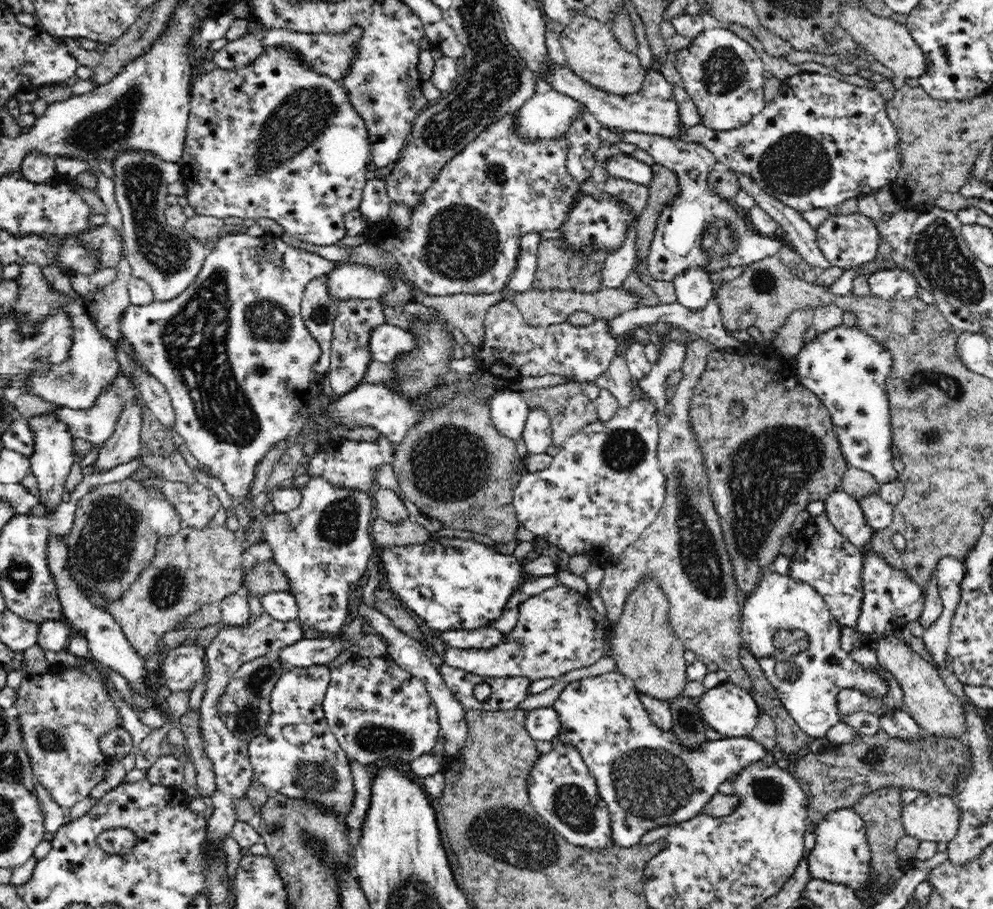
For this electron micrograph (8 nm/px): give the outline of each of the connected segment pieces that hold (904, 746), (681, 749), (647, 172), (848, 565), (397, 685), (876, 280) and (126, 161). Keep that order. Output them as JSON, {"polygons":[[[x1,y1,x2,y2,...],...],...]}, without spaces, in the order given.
{"polygons":[[[884,729,875,735,856,733,833,752,810,752,791,763,795,765,790,772,808,797,807,820,815,825,829,812,850,809,860,797,882,788,919,790,922,793,936,790,940,795,949,795,954,789,962,788,973,768,972,751,950,735,930,736,926,742,912,744,896,740,896,737,888,738]],[[622,672,604,673,570,682,554,702,553,709,561,719,557,736,563,743,570,743,582,755,583,761,596,778,601,797,609,807,611,818,611,844,613,847,630,848,653,829,675,826,703,812,706,803,718,793,722,782,732,781,735,774,746,764,770,757,764,743,746,737,711,740,690,750,682,745,675,732,666,731,652,723,643,707,639,694]],[[616,155,609,157,606,161,605,167,609,177,623,178,648,186,653,179,651,166,630,155]],[[825,511,811,517,809,523,799,532,800,542,806,544,806,552,800,560,792,562,787,575,793,581,803,581,814,588,828,604,831,617,838,625,854,629,862,614,864,583,862,569,865,568,865,549,856,547,828,521]],[[387,655,376,658,352,656,349,661,334,666,323,701,323,711,342,750,351,761,358,761,362,768,378,760,410,762,422,758,432,752,441,729,436,705,425,685]],[[903,268,878,269,868,279,871,294,882,300,914,298,918,290,916,277]],[[132,151,121,154,112,163,115,199,122,212,123,242,125,242,131,276,138,277,150,285,151,292,154,293,154,298,151,300,172,301,194,282,208,254,203,242,183,229,170,226,165,218,166,198,169,194,166,188,168,184,181,179,180,167,178,163,169,163,148,153,132,153]]]}

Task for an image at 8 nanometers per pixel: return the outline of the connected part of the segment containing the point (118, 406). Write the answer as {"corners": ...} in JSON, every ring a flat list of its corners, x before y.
{"corners":[[120,372,120,378,116,380,116,384,114,384,106,394,102,394,102,396,98,398,98,402,96,402,94,408,74,410,63,407,52,410,52,413,54,413,60,421,64,421,64,424,68,427,68,433,75,439,80,438,82,440,91,441,94,445,102,445,104,440,112,436,118,419,126,408,123,404,126,401,129,401,132,404,139,394,140,392,138,393,138,389,136,389,134,382,128,376,124,375,124,372]]}

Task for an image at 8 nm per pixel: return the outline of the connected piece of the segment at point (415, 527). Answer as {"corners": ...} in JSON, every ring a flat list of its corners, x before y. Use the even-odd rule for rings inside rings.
{"corners":[[374,516,370,526,371,538,375,545,382,547,397,545,412,545,426,542,432,538,432,533,422,525,411,522,408,518,392,524,382,517]]}

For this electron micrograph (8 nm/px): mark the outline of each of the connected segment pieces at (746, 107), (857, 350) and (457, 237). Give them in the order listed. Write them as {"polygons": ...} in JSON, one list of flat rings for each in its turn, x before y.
{"polygons":[[[724,28,702,30,691,43,674,54,683,88,698,108,700,125,726,131,750,122,765,108,765,66,756,50,734,32]],[[842,324,835,329,818,332,815,338,803,343,803,348,795,358,793,375,800,385,814,393,828,408,841,453,845,455,848,465,869,472,879,484,896,479,898,473,892,467,893,456,890,449,893,445,890,434,890,403,883,388,886,376,890,374,891,358,884,351,884,346,874,342,873,338,858,329,857,325,850,327]],[[510,112,490,123,465,150,445,164,432,188,424,194,425,200,412,211,409,228,393,229,389,239,374,242,393,256,403,270,401,276,420,292,428,296,502,292,514,276,521,238,528,233,554,230,566,218,574,194,580,189,566,166,569,152,566,136,531,140,519,134,518,118,517,112]]]}

